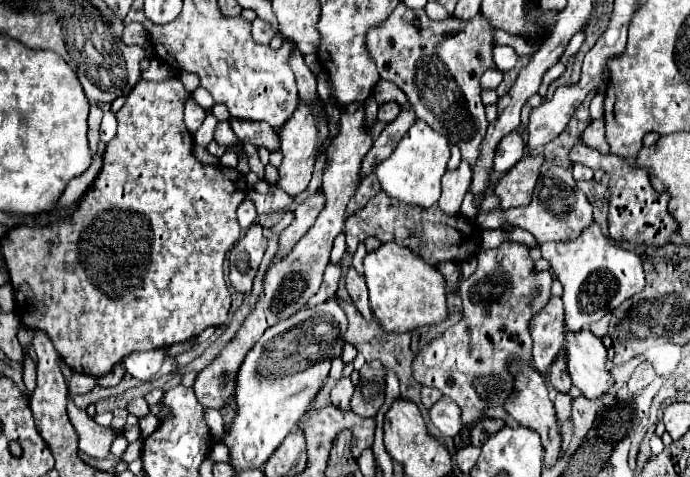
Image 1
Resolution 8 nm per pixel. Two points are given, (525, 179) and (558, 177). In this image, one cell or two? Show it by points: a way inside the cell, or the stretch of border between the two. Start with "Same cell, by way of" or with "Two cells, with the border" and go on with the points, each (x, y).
Two cells, with the border (504, 210), (527, 206), (531, 203), (538, 176), (540, 176), (543, 169)

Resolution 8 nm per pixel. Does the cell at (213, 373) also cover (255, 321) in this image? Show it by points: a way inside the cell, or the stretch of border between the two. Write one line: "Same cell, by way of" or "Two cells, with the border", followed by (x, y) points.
Same cell, by way of (235, 347)

